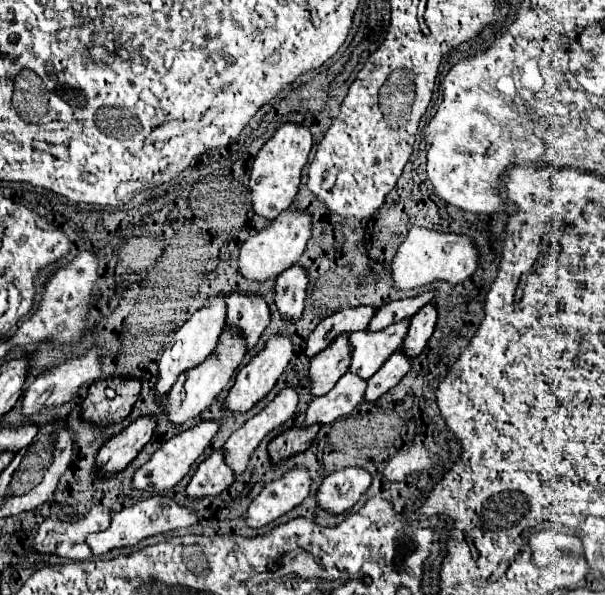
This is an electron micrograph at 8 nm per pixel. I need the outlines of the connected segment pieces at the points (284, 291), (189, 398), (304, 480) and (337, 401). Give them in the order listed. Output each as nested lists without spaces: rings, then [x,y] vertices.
[[[301,265],[283,271],[275,281],[275,305],[287,323],[299,321],[307,295],[307,275]]]
[[[235,327],[225,329],[219,337],[217,349],[199,367],[187,371],[185,375],[179,375],[177,383],[171,387],[171,391],[167,395],[167,401],[163,403],[163,409],[167,413],[169,423],[179,427],[185,421],[201,415],[215,401],[215,397],[229,385],[235,369],[241,365],[243,355],[245,355],[245,339],[241,337],[241,333]]]
[[[303,467],[293,469],[281,479],[267,483],[247,511],[247,525],[251,529],[261,529],[267,523],[283,517],[303,503],[303,499],[309,495],[309,487],[311,477]]]
[[[345,373],[329,393],[311,401],[303,425],[305,427],[315,423],[329,425],[335,419],[349,415],[363,401],[365,387],[367,387],[365,379]]]

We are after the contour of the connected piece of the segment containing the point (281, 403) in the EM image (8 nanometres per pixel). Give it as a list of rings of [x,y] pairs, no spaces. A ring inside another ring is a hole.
[[[285,387],[259,415],[251,417],[241,429],[237,429],[227,439],[223,455],[227,467],[233,469],[235,479],[239,479],[245,473],[249,459],[257,449],[257,445],[261,443],[261,439],[267,433],[279,429],[287,419],[291,419],[295,415],[295,409],[297,409],[295,387]]]

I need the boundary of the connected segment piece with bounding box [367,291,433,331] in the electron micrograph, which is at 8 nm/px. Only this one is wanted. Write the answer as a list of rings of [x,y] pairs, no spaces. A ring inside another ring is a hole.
[[[423,293],[419,297],[407,297],[401,301],[393,301],[387,303],[385,307],[377,309],[373,319],[369,321],[369,329],[367,331],[381,331],[385,327],[389,327],[391,323],[399,323],[403,319],[411,319],[423,305],[427,305],[431,301],[433,293]]]

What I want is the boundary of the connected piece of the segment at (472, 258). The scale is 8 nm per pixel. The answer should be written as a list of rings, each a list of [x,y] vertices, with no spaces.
[[[413,227],[409,229],[405,241],[401,243],[391,261],[393,287],[405,291],[405,289],[431,285],[435,281],[447,281],[449,285],[457,285],[465,281],[469,275],[473,275],[473,271],[477,269],[477,261],[479,261],[479,251],[467,237]]]

